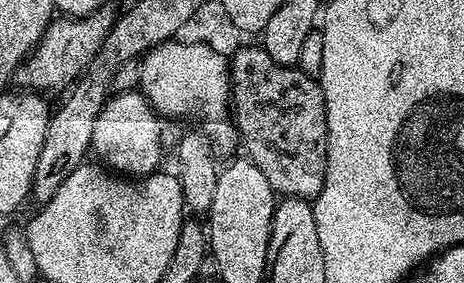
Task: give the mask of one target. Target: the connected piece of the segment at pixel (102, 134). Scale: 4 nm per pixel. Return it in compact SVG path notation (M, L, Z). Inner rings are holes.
M139 90L121 91L104 102L98 121L94 121L91 150L105 168L124 177L143 177L157 170L164 147L160 144L161 116L148 104L148 98Z

